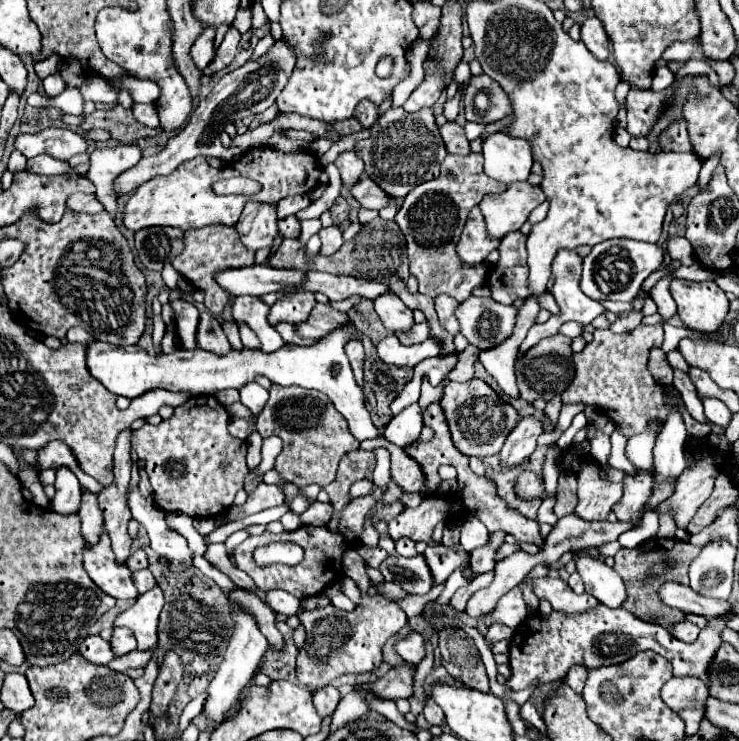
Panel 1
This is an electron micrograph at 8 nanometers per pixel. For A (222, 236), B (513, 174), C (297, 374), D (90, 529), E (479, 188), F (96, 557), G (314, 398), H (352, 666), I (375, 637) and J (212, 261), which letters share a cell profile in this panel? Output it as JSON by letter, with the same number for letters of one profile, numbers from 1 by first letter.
{"A":1,"B":2,"C":3,"D":4,"E":5,"F":6,"G":7,"H":8,"I":8,"J":1}

